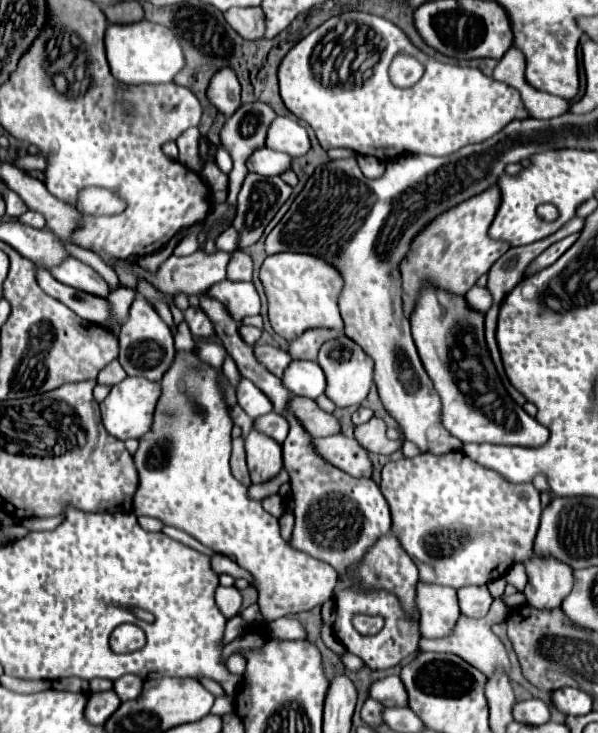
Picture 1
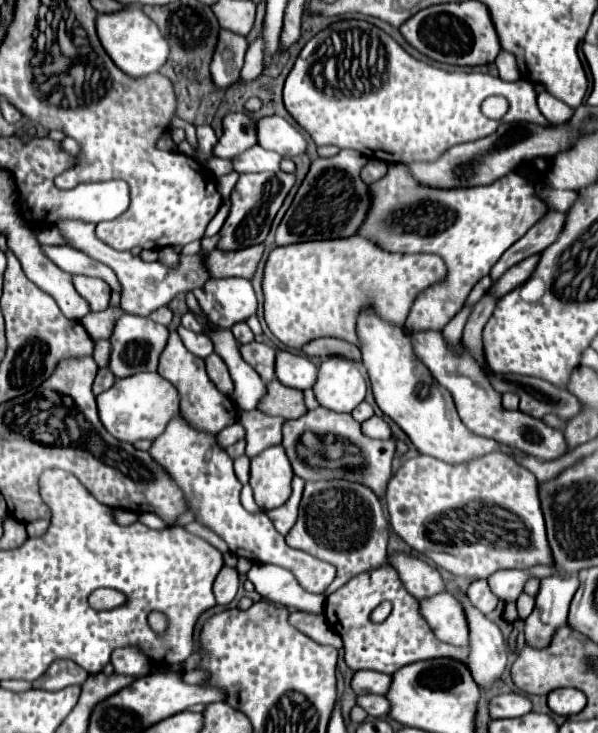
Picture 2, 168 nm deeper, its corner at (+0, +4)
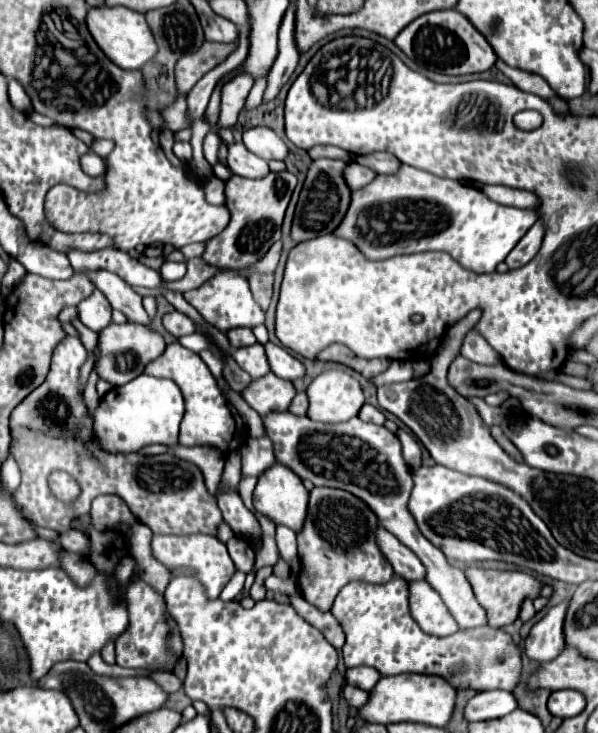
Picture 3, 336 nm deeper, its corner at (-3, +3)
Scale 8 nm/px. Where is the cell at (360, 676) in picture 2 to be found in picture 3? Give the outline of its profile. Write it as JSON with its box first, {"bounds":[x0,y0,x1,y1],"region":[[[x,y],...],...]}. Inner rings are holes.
{"bounds":[346,666,380,690],"region":[[[356,666],[356,668],[348,668],[346,670],[346,682],[352,686],[358,686],[362,690],[372,690],[374,684],[380,680],[380,674],[376,672],[376,668],[368,668],[368,666]]]}

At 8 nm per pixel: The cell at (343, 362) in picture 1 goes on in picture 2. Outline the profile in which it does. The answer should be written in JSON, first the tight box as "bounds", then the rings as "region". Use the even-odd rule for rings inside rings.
{"bounds":[313,355,367,413],"region":[[[331,355],[321,363],[313,391],[321,407],[351,413],[365,399],[367,383],[351,359]]]}

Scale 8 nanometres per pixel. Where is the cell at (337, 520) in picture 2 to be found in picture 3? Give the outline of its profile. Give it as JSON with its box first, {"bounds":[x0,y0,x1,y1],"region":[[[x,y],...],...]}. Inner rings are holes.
{"bounds":[298,488,394,612],"region":[[[314,488],[310,492],[308,518],[298,534],[298,556],[302,570],[298,574],[300,594],[318,610],[328,612],[342,586],[360,580],[368,584],[386,584],[394,578],[388,560],[378,552],[374,512],[356,496],[336,488]]]}

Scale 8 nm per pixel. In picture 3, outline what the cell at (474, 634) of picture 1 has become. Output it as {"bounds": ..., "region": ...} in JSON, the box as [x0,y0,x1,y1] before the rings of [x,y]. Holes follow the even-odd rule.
{"bounds":[408,580,458,636],"region":[[[426,580],[408,582],[408,602],[412,618],[424,632],[434,636],[450,636],[458,630],[458,624],[444,606],[440,594]]]}

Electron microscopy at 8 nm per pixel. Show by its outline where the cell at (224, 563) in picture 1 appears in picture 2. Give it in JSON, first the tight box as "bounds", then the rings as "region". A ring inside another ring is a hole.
{"bounds":[247,565,323,613],"region":[[[257,565],[247,571],[247,579],[255,585],[255,591],[273,603],[285,605],[285,607],[295,607],[299,611],[323,613],[323,595],[309,595],[307,591],[301,591],[301,585],[289,571],[283,567],[273,567],[273,565]]]}

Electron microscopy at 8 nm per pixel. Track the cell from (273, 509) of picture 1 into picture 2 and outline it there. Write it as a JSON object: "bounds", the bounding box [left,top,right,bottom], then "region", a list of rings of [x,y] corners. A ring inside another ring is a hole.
{"bounds":[249,445,293,511],"region":[[[281,445],[267,447],[251,459],[249,483],[255,493],[255,501],[263,511],[281,507],[291,495],[293,469]]]}

